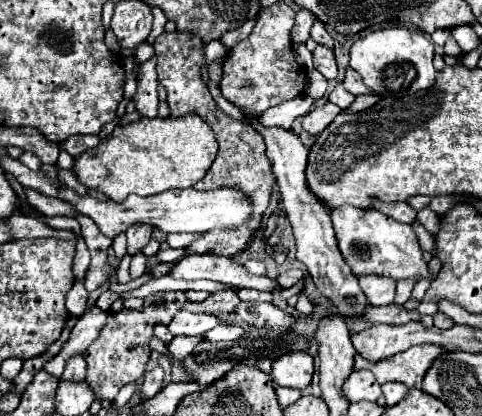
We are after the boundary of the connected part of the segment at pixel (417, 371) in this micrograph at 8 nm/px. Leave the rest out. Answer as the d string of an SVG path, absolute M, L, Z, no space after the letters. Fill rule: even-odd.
M415 345L409 347L403 353L391 355L385 361L377 361L377 363L369 363L363 359L363 355L355 355L355 371L367 369L375 375L377 383L389 383L389 381L399 381L405 383L407 387L421 387L421 379L425 375L425 371L429 369L429 365L433 363L433 359L437 355L441 355L445 349L437 347L437 345Z

